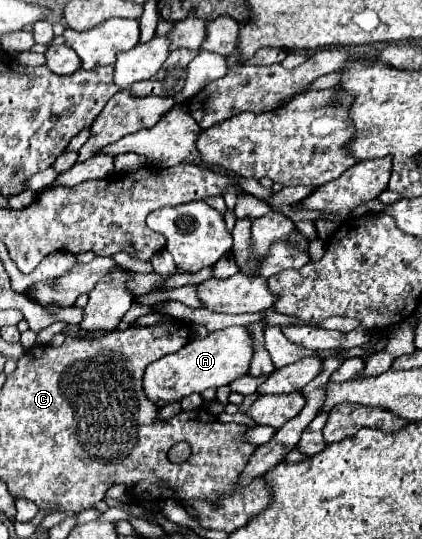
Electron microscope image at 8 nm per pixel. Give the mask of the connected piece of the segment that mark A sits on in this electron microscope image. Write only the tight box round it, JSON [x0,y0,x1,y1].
[143,327,253,407]

